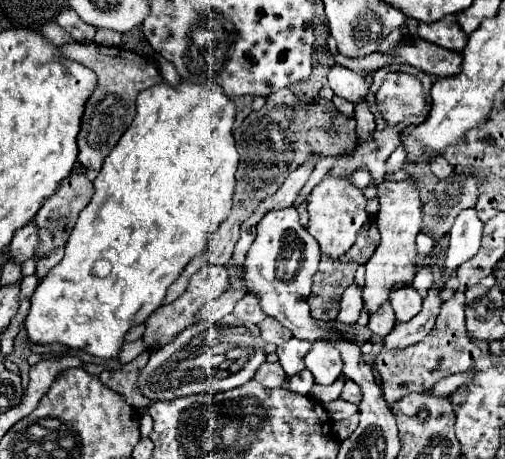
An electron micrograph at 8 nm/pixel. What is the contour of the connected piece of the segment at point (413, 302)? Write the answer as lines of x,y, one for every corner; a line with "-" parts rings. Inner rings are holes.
403,287
391,295
397,321
411,321
421,311
421,295
413,287

